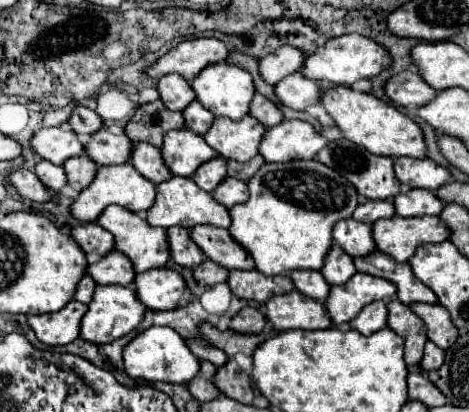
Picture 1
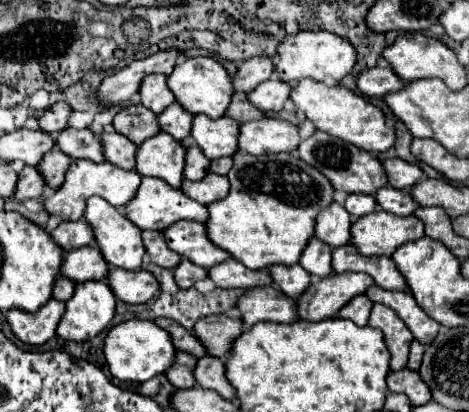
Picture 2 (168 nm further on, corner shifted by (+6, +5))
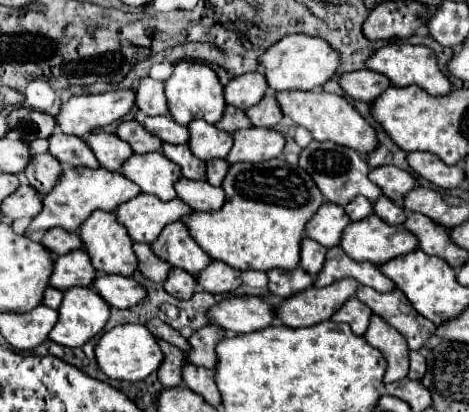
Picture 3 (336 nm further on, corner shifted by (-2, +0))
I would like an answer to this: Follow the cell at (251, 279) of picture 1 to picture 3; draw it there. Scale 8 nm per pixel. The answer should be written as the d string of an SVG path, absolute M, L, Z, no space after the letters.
M212 261L206 269L200 271L196 281L204 287L208 293L232 293L240 287L240 271L228 269L228 265L220 261Z

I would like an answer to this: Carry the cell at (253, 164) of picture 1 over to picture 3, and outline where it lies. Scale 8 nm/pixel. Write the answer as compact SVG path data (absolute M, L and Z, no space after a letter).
M210 159L206 163L206 181L210 185L220 185L220 181L224 179L224 173L228 171L228 163L224 159Z

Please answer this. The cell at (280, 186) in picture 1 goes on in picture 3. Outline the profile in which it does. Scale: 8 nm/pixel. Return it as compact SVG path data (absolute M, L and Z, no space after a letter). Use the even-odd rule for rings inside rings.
M282 157L264 163L236 163L228 169L222 189L226 193L224 207L212 213L190 213L182 217L190 237L214 261L222 261L234 269L296 269L300 263L300 241L304 225L312 213L324 203L324 195L316 183L298 165L288 165ZM242 263L270 263L270 267L250 267Z

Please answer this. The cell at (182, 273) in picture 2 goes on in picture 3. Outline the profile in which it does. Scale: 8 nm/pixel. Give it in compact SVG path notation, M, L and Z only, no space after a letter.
M172 269L172 273L164 281L166 293L170 293L176 299L190 299L194 293L194 287L196 287L194 275L190 275L188 271L182 271L182 269Z

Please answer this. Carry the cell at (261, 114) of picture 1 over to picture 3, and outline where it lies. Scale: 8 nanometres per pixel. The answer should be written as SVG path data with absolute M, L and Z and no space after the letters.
M228 105L228 107L224 109L222 119L216 123L216 127L222 129L222 131L228 131L228 133L234 133L234 131L238 131L238 129L252 127L252 123L248 121L248 117L246 117L246 113L244 113L242 109L236 109L236 107L230 107L230 105Z

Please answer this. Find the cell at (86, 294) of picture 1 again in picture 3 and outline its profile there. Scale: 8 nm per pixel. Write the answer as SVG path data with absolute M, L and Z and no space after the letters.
M48 287L48 289L44 291L42 303L44 303L46 307L50 307L50 309L56 309L56 305L60 305L60 297L62 297L62 291L58 291L58 289L54 289L54 287Z

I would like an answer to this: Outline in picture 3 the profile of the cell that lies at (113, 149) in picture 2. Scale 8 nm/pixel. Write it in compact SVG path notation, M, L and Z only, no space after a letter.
M104 131L90 133L86 145L92 149L98 163L108 171L120 171L122 163L132 155L132 149L126 141Z

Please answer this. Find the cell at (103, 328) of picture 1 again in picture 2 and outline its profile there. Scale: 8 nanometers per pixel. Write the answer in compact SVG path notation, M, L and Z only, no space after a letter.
M80 282L74 296L66 302L66 314L60 320L56 334L64 340L92 340L98 336L116 314L116 296L104 282Z

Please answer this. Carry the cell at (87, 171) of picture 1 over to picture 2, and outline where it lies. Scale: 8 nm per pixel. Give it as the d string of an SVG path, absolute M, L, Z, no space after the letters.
M54 148L52 152L48 152L44 156L38 170L44 176L46 186L56 190L56 188L60 188L64 184L64 176L66 176L66 170L70 168L70 164L72 164L72 158L68 154L64 154L60 148Z

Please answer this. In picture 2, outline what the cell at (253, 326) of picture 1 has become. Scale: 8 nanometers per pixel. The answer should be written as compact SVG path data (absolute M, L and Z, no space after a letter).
M212 314L196 322L194 334L202 340L208 354L224 356L232 350L234 340L244 332L244 322L240 318L230 318L226 314Z

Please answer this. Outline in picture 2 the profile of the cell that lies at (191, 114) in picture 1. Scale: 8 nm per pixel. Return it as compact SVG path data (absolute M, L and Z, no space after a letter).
M174 102L158 116L158 120L160 120L162 132L172 134L176 140L186 140L192 130L194 114L184 110L184 106L180 106L180 102Z

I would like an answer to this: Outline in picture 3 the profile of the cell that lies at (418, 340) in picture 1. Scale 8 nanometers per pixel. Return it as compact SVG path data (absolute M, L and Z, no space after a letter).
M372 315L370 325L364 333L364 339L376 347L384 359L386 359L386 373L384 383L392 383L398 379L404 379L408 373L408 343L400 333L396 333L390 325L384 325L380 317Z

